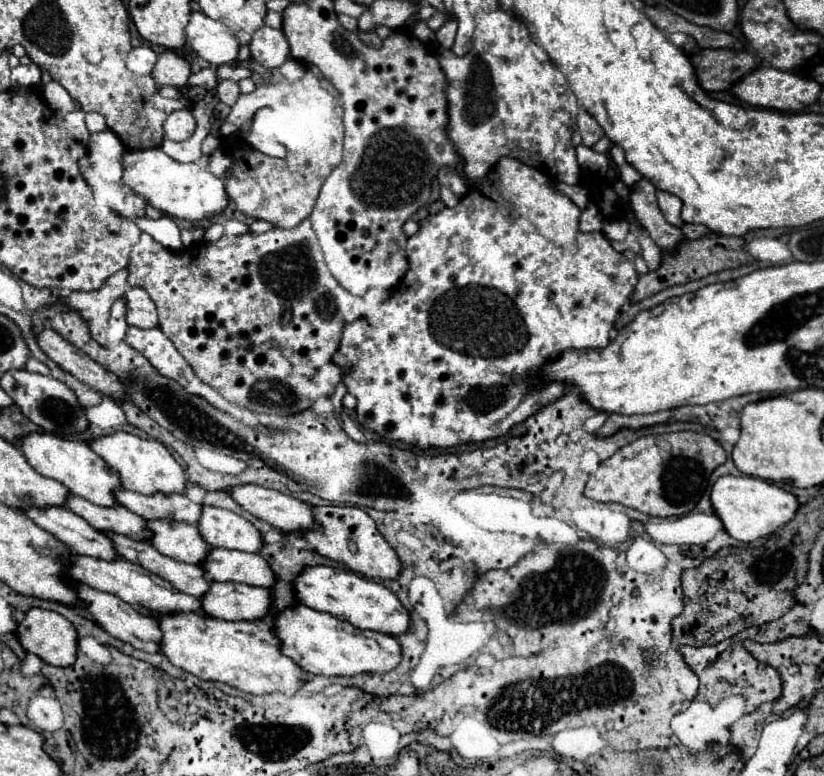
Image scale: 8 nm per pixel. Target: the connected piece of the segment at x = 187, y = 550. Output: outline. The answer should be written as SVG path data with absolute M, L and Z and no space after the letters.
M148 520L150 530L154 530L154 538L150 538L150 546L154 546L160 554L170 556L180 562L200 564L210 546L202 540L196 526L186 522L170 522L170 520Z

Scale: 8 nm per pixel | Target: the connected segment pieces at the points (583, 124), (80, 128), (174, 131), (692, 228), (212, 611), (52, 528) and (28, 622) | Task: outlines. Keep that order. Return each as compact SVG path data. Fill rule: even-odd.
M580 108L580 112L578 112L578 130L582 134L584 146L592 146L594 142L598 142L604 136L604 130L600 128L600 124L584 108Z
M72 110L72 112L64 114L64 116L62 116L62 128L64 128L72 138L76 138L76 140L80 140L80 142L88 142L90 132L88 132L88 128L86 128L86 124L84 124L84 112L82 112L82 110Z
M178 110L178 112L172 112L166 122L164 122L164 136L170 138L170 140L186 140L192 136L196 128L196 122L194 122L194 116L190 114L190 110Z
M682 224L682 234L686 236L686 238L700 238L700 236L704 236L704 234L710 234L710 230L706 228L706 226L702 226L702 224Z
M212 582L210 590L202 594L200 604L202 610L214 618L222 620L258 620L268 612L272 598L268 588L258 586L246 586L246 584L234 584L234 582Z
M48 506L48 508L28 508L20 510L26 514L36 526L50 532L54 538L64 542L74 554L94 556L102 560L114 560L118 554L112 548L112 542L96 528L92 528L84 518L66 510L64 506Z
M30 608L18 624L16 636L26 652L40 656L46 664L64 668L76 660L76 630L58 612Z

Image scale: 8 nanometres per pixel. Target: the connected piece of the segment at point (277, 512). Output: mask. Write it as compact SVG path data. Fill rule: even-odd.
M256 484L232 486L224 490L252 516L272 524L282 532L300 532L312 526L312 506L286 496L278 490L270 490Z

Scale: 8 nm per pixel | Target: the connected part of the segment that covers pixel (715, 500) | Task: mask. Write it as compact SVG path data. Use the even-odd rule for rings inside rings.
M722 476L712 486L710 494L714 512L724 522L724 528L730 536L744 544L748 544L756 538L768 536L776 532L780 526L790 522L798 512L798 500L794 494L786 492L784 488L778 488L776 484L754 478L754 476Z

